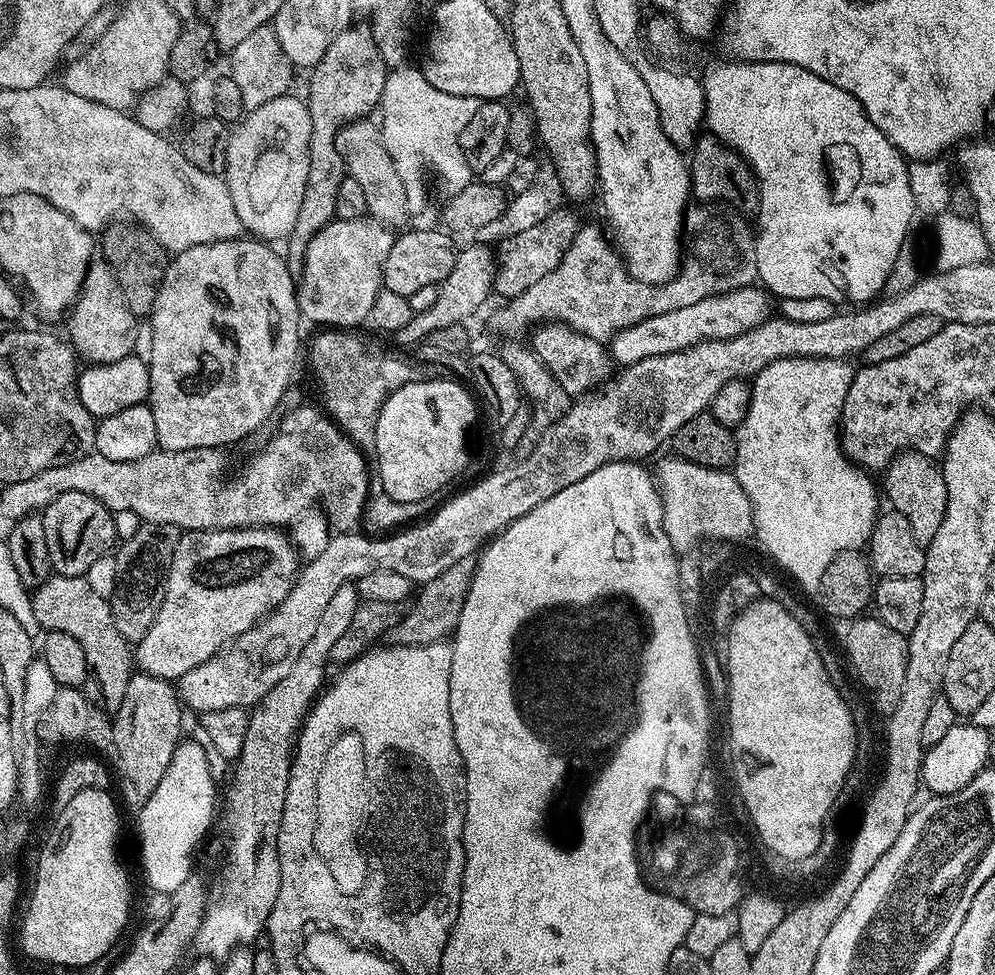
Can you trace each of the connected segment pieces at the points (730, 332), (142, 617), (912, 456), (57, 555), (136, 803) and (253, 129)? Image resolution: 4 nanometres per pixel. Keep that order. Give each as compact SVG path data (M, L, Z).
M763 287L740 288L737 292L704 298L702 302L694 302L694 306L682 306L682 310L666 310L666 314L646 318L634 326L626 326L612 337L610 356L620 366L627 366L642 362L642 358L674 354L703 340L732 340L769 320L773 312L773 297Z
M145 524L132 538L119 545L116 557L116 589L110 598L114 623L122 638L138 642L154 626L154 618L162 606L164 583L168 577L168 567L174 550L178 546L182 532L173 524Z
M905 450L896 453L892 457L891 464L884 469L882 473L884 479L884 490L882 492L888 495L891 511L902 514L902 518L906 518L906 522L910 522L910 530L914 530L914 538L918 538L918 542L922 546L926 546L934 538L934 534L938 534L938 526L942 526L942 518L946 514L946 502L948 495L946 494L946 482L944 481L944 473L941 465L935 459L923 456L920 452Z
M62 493L43 508L46 550L52 571L57 576L83 576L98 562L98 558L109 555L117 543L115 518L98 498L89 494Z
M137 671L130 678L130 682L126 682L126 695L122 698L122 706L118 706L118 710L111 717L112 721L112 752L116 756L116 768L114 764L114 772L120 775L120 796L119 799L124 799L123 807L125 809L133 808L139 810L144 807L146 802L150 802L150 794L154 794L154 790L158 790L158 782L162 782L162 778L166 778L166 766L170 766L170 758L174 754L174 750L182 742L182 735L180 736L180 712L182 713L182 701L178 695L177 689L173 687L169 681L158 678L157 676L150 676L142 671Z
M291 94L274 98L264 106L251 109L235 125L228 137L228 149L224 152L223 181L228 185L234 210L238 210L240 227L245 233L265 242L277 242L291 237L298 222L298 210L302 210L302 198L306 194L306 178L310 174L310 110L303 99Z

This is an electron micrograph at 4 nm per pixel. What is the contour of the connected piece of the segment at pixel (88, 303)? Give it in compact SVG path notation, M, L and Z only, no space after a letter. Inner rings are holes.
M93 262L89 266L86 278L80 287L80 294L67 313L67 320L67 339L70 341L72 348L81 357L85 356L85 361L89 365L110 364L133 355L135 348L132 347L136 344L136 324L138 324L138 317L130 310L130 306L126 306L126 298L122 294L122 286L118 286L118 278L107 262Z

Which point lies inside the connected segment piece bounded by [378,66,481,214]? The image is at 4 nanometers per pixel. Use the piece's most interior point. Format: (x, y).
(422, 126)

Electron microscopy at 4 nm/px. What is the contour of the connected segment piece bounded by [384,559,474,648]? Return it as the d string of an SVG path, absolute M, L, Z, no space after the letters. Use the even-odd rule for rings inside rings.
M471 559L462 562L454 562L450 570L442 570L438 578L426 582L419 589L420 597L411 601L412 609L405 611L393 627L385 635L385 641L391 647L413 648L414 646L437 644L449 639L456 630L458 618L462 614L464 599L468 593L468 587L472 581L472 569L474 567Z

